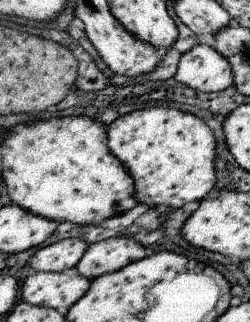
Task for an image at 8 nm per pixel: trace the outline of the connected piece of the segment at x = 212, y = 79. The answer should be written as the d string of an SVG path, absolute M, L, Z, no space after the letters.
M197 44L179 59L175 80L193 91L219 92L234 84L232 63L219 51Z

